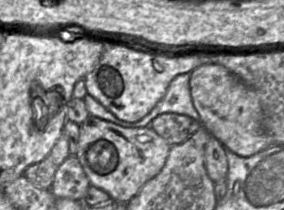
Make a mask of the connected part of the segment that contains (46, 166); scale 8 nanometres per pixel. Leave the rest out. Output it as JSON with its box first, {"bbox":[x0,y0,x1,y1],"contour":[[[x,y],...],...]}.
{"bbox":[23,132,69,190],"contour":[[[63,132],[48,156],[39,163],[27,167],[23,176],[36,187],[50,190],[58,168],[69,156],[68,136]]]}

